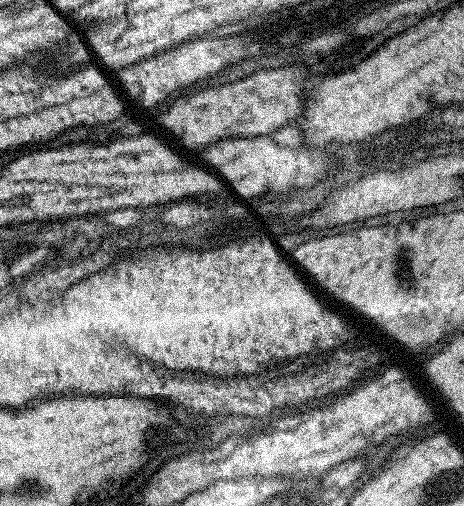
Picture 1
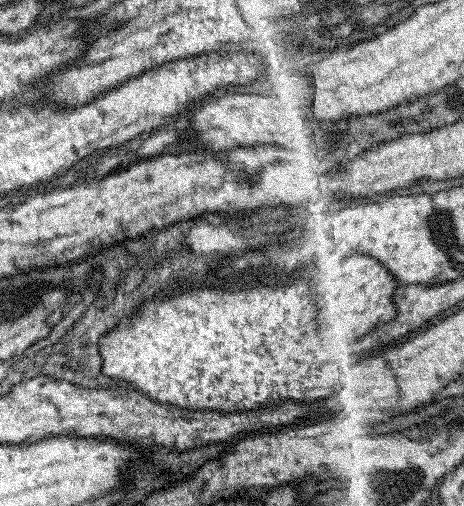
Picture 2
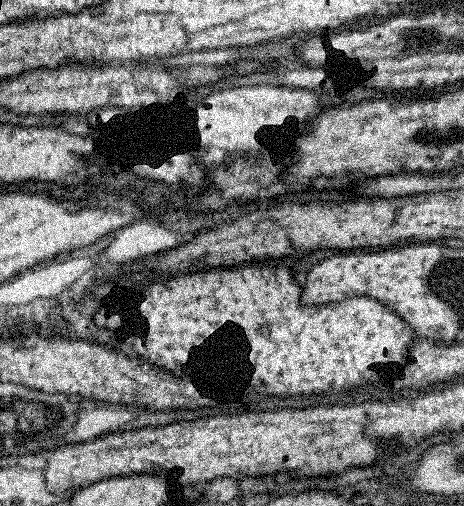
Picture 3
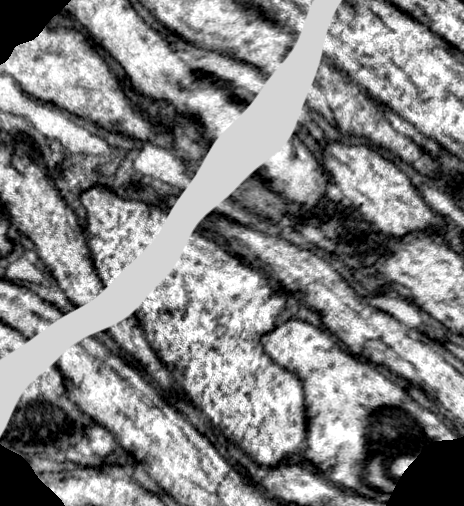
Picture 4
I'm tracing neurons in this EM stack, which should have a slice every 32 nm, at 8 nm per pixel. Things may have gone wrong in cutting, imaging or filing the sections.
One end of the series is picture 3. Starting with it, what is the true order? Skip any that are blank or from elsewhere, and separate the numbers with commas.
3, 4, 2, 1

